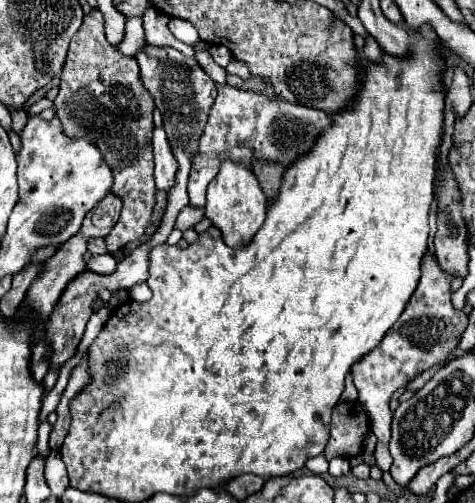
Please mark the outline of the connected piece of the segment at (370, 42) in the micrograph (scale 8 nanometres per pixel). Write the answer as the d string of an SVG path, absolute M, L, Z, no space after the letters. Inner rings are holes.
M370 35L366 37L366 43L364 43L364 55L368 61L380 61L380 45Z

